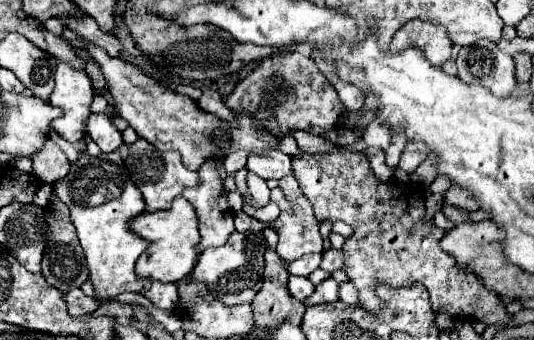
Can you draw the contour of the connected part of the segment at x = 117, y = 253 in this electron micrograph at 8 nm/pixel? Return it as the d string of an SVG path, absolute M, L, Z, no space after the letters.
M111 152L101 154L99 158L79 158L75 164L71 164L71 170L63 182L57 182L53 190L71 210L71 220L77 228L97 302L107 304L123 292L143 292L149 288L149 280L141 280L135 274L135 262L145 252L147 242L139 240L139 236L129 230L129 220L145 212L143 196L129 178L121 154Z

